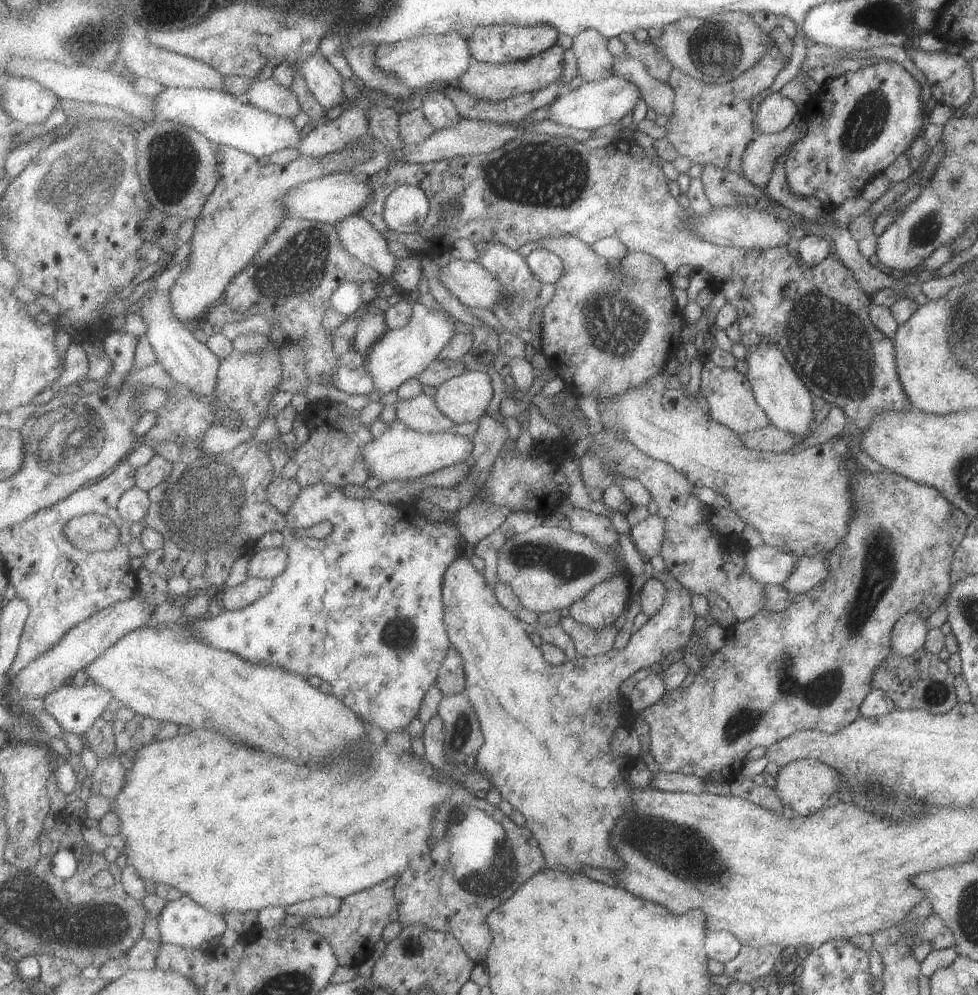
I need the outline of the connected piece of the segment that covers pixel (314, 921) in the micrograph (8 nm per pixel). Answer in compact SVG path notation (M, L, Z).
M396 874L390 880L374 888L352 894L351 897L343 899L343 908L338 914L328 918L309 917L301 924L301 927L310 932L316 932L316 934L323 934L324 938L332 944L336 956L340 957L340 964L358 969L372 958L374 948L382 940L386 926L400 921L401 912L396 889L402 877L402 874Z

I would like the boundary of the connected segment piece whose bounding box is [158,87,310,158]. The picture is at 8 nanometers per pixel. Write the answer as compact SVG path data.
M163 87L159 92L160 104L158 114L176 122L184 122L207 134L218 146L230 145L234 148L249 152L258 158L276 154L286 148L300 149L301 142L310 128L300 130L292 118L282 118L277 114L265 111L243 100L231 92L221 90L199 89L190 87Z

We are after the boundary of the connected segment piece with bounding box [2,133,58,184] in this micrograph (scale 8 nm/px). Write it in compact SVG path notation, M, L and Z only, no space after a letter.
M43 133L37 135L32 139L32 142L24 144L22 148L18 148L16 152L13 152L8 158L6 168L8 168L8 174L2 178L4 183L13 183L20 175L23 175L32 163L34 158L38 158L42 151L50 148L58 138L54 134Z

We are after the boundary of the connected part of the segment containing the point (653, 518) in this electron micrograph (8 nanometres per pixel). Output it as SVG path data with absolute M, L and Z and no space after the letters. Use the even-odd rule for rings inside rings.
M649 515L630 530L633 544L646 560L660 554L664 534L666 534L666 521L658 515Z

